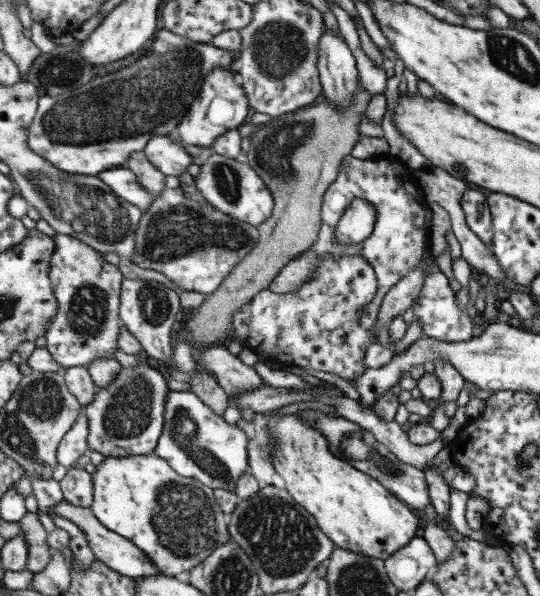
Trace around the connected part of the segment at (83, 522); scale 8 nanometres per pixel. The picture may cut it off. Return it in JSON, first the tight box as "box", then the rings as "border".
{"box":[50,500,164,578],"border":[[[62,500],[58,506],[54,506],[50,512],[50,516],[59,516],[59,518],[66,518],[72,520],[80,530],[85,532],[86,538],[89,540],[90,548],[92,548],[98,561],[106,563],[112,570],[120,572],[130,578],[144,578],[144,576],[158,576],[164,574],[164,571],[146,555],[143,551],[132,542],[129,538],[124,538],[121,534],[110,530],[104,526],[100,520],[92,513],[90,508],[81,508],[80,506],[73,506],[68,500]]]}

